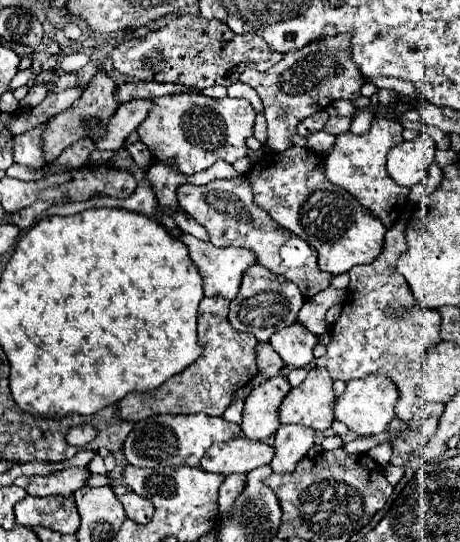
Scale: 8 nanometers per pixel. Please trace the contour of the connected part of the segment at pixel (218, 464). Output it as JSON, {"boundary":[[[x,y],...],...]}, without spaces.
{"boundary":[[[234,438],[230,442],[212,444],[206,450],[206,456],[200,462],[200,468],[206,472],[218,472],[218,474],[248,474],[250,470],[270,464],[274,456],[274,448],[266,442],[254,442],[248,438]]]}

